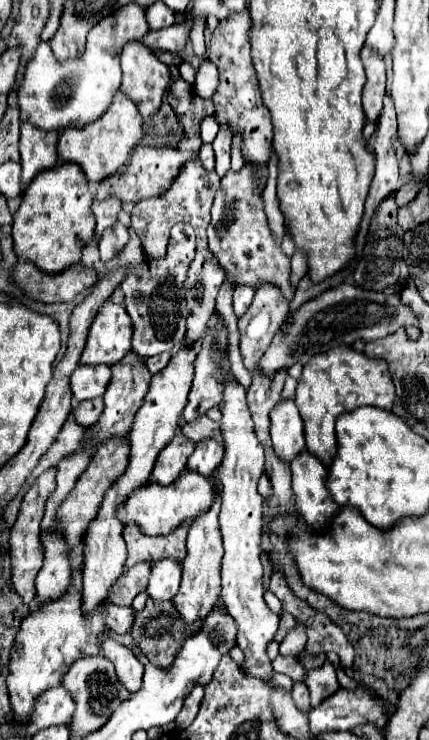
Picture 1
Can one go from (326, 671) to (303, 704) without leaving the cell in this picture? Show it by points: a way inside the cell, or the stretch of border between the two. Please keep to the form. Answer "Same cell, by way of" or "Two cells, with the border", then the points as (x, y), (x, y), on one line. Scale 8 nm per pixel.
Two cells, with the border (303, 681), (309, 690), (311, 707)

